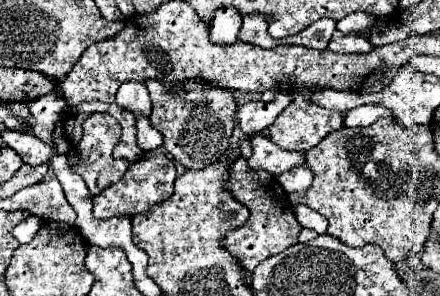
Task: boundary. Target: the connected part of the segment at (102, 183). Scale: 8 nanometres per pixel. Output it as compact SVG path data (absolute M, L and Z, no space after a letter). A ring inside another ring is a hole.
M90 114L84 120L82 140L76 146L72 146L70 152L66 154L72 170L78 172L84 178L84 182L86 182L92 196L98 196L110 184L116 184L132 164L130 160L114 160L112 158L112 150L114 150L114 146L118 142L120 142L120 126L118 126L118 122L110 114Z

